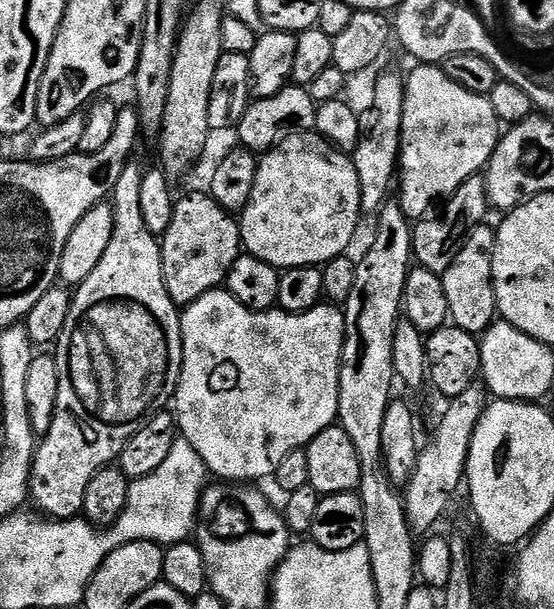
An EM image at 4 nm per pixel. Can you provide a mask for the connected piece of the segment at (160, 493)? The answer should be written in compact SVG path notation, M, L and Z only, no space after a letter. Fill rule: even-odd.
M177 437L174 448L170 448L170 453L159 468L154 468L150 476L135 479L130 486L130 497L126 500L125 508L130 508L128 516L122 516L122 520L117 520L120 528L120 534L141 534L146 542L158 542L161 544L171 544L174 542L187 542L190 535L195 531L198 525L198 511L200 500L206 489L206 483L210 475L204 467L204 461L190 448L190 444L185 438Z

